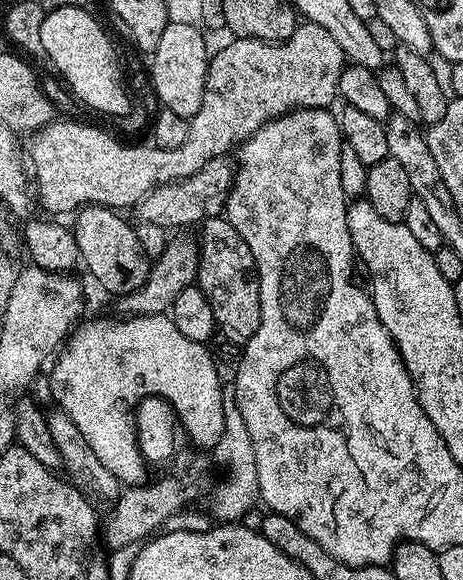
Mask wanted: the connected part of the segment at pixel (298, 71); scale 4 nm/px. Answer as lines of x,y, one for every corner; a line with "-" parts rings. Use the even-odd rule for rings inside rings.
305,21
304,23
298,24
294,33
285,41
260,41
259,39
251,39
250,37
239,37
230,40
230,42
230,45
223,46
218,53
216,50
209,58
207,79
205,80
205,98
197,114
188,118
189,130
187,131
187,139
183,139
183,143
179,147
175,147
174,149
159,149
149,143
146,143
146,145
124,145
123,142
116,141
111,134
104,133
103,130
96,129
93,125
84,125
81,121
60,121
60,119
50,121
49,124
32,134
31,141
33,141
33,146
30,149
28,146
27,157
31,162
32,172
35,174
35,197
39,202
40,208
42,205
49,212
46,214
49,215
61,215
57,213
69,212
69,214
72,214
74,211
87,205
104,205
110,209
125,211
128,205
129,208
136,206
137,202
142,201
157,185
166,185
172,181
182,181
185,177
195,175
195,171
199,171
199,167
203,167
203,163
207,163
216,157
226,156
230,152
228,150
229,148
232,150
234,147
240,146
241,142
247,140
255,131
259,131
268,121
272,121
274,117
281,117
283,114
294,109
329,109
332,106
332,101
338,100
339,79
341,72
347,66
347,58
344,51
339,47
339,43
335,43
334,37
323,27
319,27
310,21

